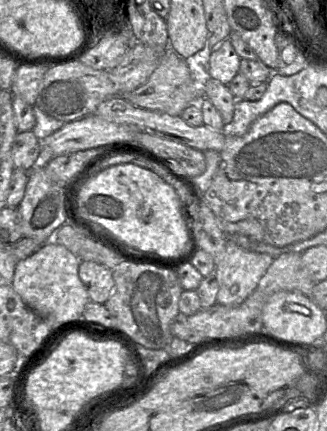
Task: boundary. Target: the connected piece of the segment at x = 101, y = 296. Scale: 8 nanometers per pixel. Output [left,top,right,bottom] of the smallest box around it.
[78,261,114,304]

